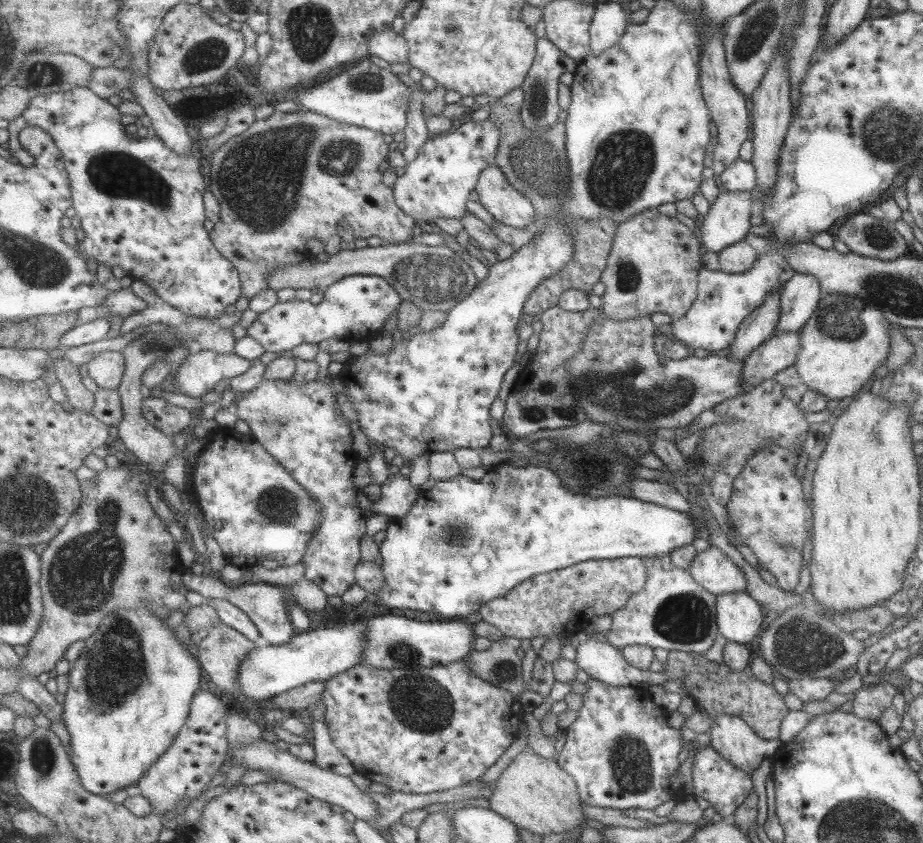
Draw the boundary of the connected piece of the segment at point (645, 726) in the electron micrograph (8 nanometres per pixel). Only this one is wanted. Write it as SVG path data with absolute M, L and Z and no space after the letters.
M585 680L587 690L582 695L582 707L576 720L565 730L566 742L557 761L578 784L586 805L614 808L653 810L667 800L682 796L683 780L679 773L677 753L681 750L680 731L667 725L668 712L653 702L648 689L638 686L611 686L600 680Z

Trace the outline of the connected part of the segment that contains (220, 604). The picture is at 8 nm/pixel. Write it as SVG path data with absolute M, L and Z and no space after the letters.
M213 597L205 599L206 602L217 609L220 620L223 623L239 629L239 632L254 640L257 648L270 646L270 642L261 634L259 627L253 622L253 619L235 603Z

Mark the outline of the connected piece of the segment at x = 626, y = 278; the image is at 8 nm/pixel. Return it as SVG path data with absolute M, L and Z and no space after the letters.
M655 208L617 222L614 242L601 276L604 293L600 296L600 315L611 320L650 317L653 312L668 314L671 320L683 316L697 296L702 249L696 232Z

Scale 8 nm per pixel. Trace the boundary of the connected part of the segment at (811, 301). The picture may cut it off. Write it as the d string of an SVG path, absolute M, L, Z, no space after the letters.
M793 273L782 284L776 330L799 332L819 304L821 295L819 281L814 276Z

